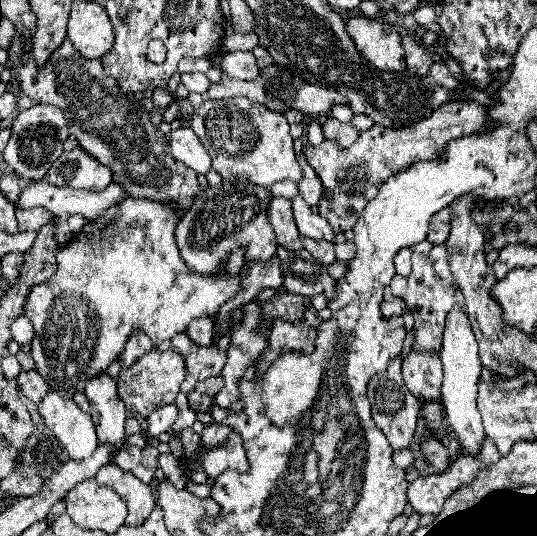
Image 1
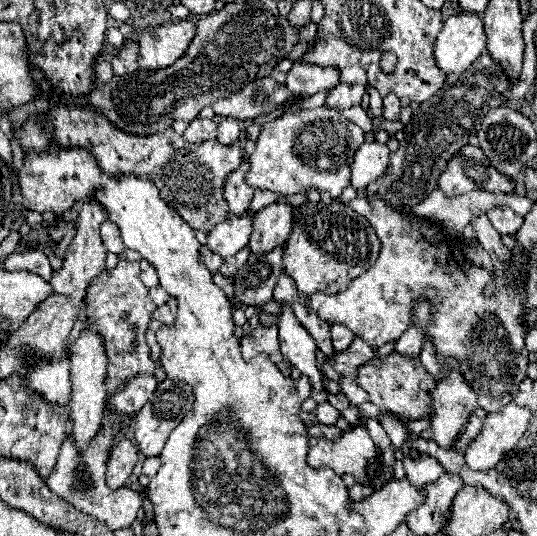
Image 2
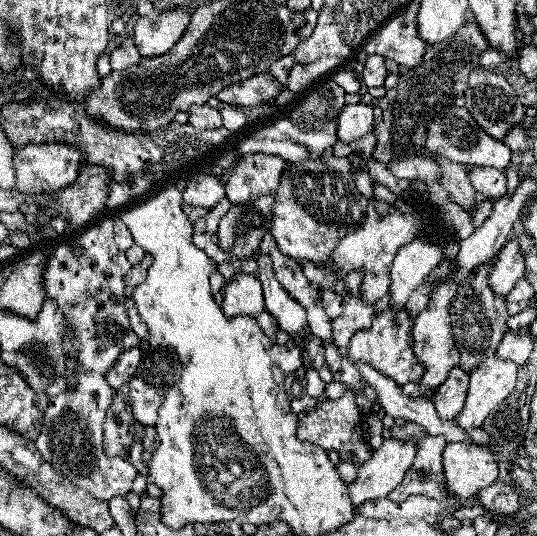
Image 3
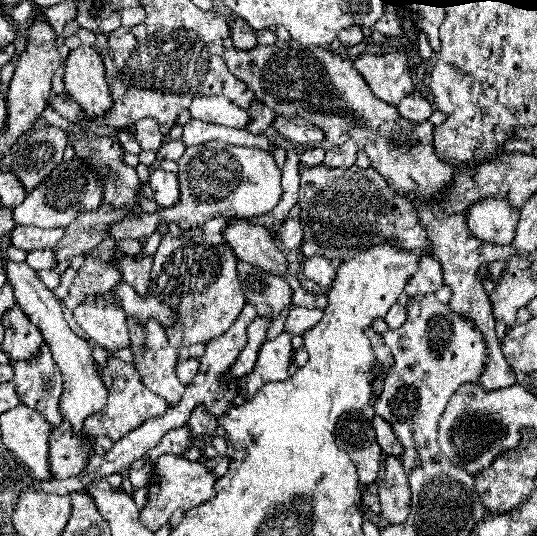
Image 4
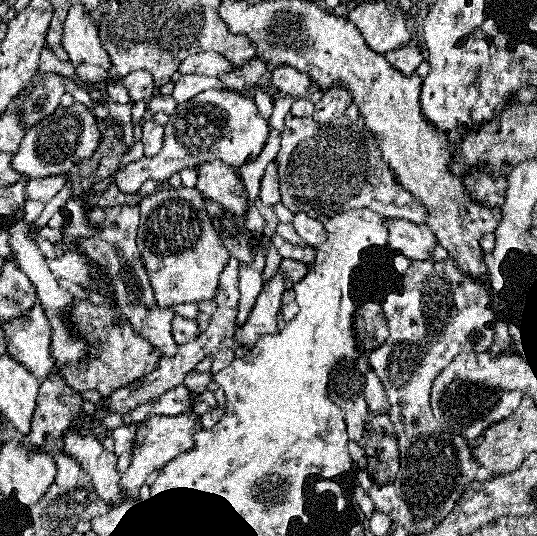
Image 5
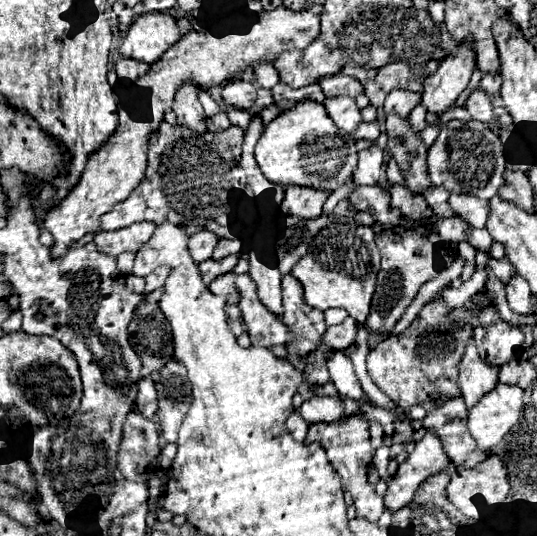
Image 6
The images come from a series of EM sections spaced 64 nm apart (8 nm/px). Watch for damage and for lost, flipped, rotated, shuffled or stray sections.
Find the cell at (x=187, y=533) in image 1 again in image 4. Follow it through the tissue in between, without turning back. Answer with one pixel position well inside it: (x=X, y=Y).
(x=117, y=509)

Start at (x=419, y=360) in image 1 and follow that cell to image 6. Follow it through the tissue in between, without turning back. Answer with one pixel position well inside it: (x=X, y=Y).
(x=146, y=402)

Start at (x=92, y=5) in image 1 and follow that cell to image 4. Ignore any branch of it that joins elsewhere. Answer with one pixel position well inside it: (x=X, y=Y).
(x=85, y=80)

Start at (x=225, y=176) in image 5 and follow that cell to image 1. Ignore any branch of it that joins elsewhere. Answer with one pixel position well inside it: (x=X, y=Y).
(x=281, y=217)

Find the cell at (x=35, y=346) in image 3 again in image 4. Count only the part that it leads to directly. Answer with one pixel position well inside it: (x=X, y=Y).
(x=476, y=425)

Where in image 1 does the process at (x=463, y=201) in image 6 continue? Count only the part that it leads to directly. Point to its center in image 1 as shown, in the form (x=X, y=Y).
(x=33, y=220)

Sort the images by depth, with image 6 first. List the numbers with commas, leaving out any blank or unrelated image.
6, 5, 4, 3, 2, 1

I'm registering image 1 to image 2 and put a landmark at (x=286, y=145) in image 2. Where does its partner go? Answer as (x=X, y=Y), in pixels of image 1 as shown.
(x=263, y=134)

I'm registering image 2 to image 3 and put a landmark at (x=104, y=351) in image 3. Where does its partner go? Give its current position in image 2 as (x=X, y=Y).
(x=120, y=381)

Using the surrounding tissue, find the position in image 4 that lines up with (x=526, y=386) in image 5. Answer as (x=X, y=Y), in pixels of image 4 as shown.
(x=531, y=418)

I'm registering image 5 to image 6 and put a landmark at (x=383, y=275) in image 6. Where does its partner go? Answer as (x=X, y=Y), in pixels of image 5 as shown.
(x=135, y=254)

